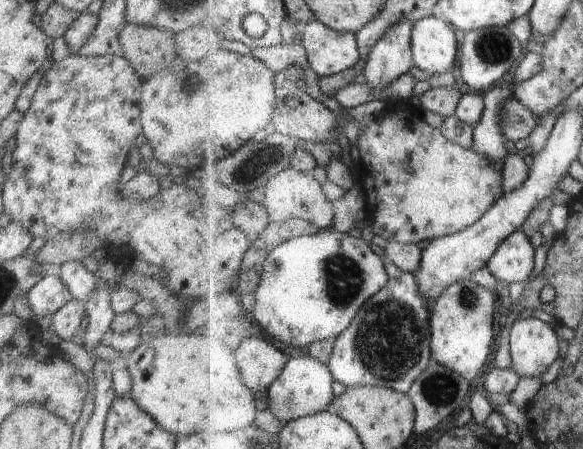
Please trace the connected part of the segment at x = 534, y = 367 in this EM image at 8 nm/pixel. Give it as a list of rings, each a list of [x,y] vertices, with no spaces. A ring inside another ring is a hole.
[[[521,318],[513,321],[513,332],[511,335],[511,348],[515,361],[513,368],[523,378],[543,378],[547,370],[562,357],[562,342],[557,329],[537,318]]]

